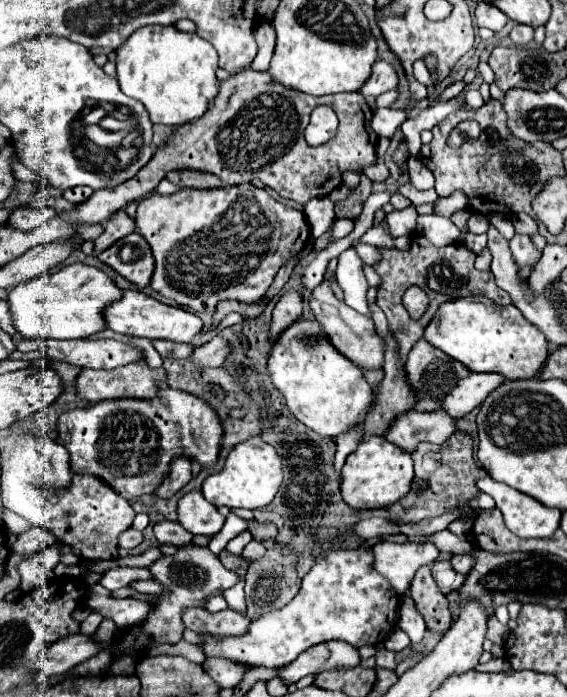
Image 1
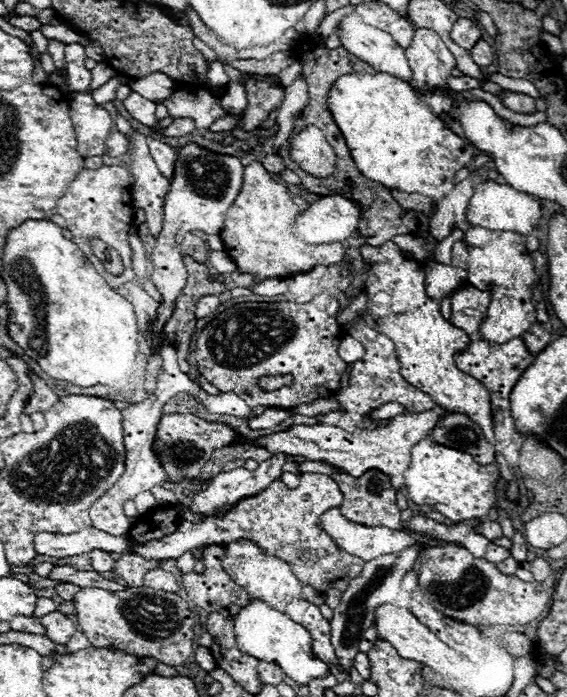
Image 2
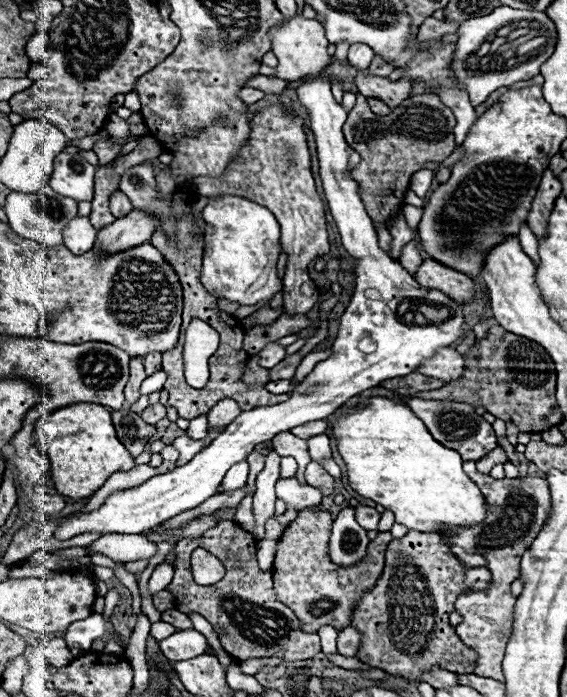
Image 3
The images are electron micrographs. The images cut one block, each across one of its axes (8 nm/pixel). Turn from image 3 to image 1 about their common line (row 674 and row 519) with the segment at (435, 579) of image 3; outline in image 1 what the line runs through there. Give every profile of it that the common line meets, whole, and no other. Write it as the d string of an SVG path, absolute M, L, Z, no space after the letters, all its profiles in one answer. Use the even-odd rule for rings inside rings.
M456 432L452 434L444 444L428 444L422 442L412 452L414 460L414 482L412 490L396 504L392 504L388 510L392 514L392 520L406 524L406 522L420 522L422 518L440 516L446 510L460 506L462 502L474 498L478 494L476 482L486 476L486 470L482 470L474 458L472 458L472 438L468 434Z

